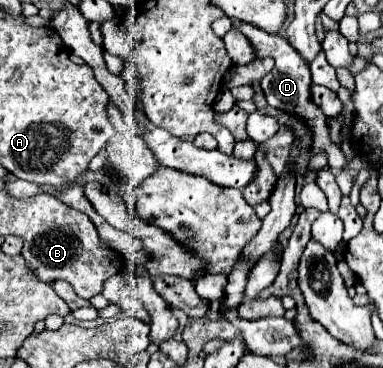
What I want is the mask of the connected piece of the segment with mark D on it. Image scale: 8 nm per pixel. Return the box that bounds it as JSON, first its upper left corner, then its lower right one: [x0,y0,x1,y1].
[235,23,345,169]

